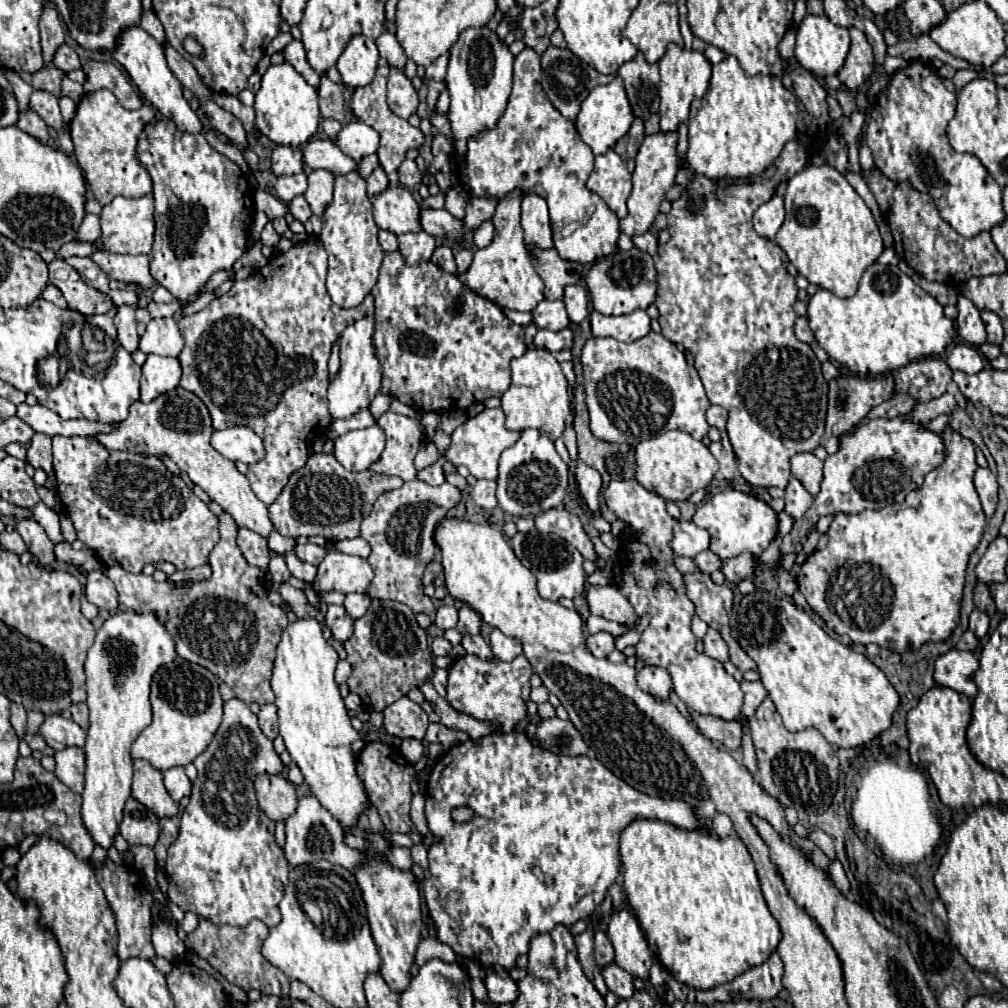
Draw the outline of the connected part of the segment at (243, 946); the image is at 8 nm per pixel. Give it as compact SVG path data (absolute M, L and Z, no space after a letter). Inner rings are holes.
M201 918L197 930L187 934L185 946L191 952L205 958L215 970L219 970L227 978L227 982L243 988L245 992L255 988L261 994L289 996L289 978L271 962L267 962L261 954L261 944L267 936L269 928L261 920L253 920L245 928L235 928L235 926L215 926L205 918Z

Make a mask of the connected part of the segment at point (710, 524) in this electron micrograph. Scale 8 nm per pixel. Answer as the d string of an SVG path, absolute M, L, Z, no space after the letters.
M737 490L721 492L721 494L709 498L707 502L703 502L703 506L697 508L693 522L699 528L709 530L709 534L711 534L709 548L715 554L719 554L723 560L733 558L735 554L743 554L743 550L761 554L771 544L771 540L777 536L777 514L773 512L773 508L759 498L737 492Z

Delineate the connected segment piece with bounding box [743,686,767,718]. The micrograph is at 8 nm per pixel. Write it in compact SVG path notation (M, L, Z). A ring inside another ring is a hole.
M761 686L761 690L743 690L745 694L745 706L743 706L743 714L747 718L751 718L751 714L757 710L759 702L763 702L763 698L767 696L767 690Z

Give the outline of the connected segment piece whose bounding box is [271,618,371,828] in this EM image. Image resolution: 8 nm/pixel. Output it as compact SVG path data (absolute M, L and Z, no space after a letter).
M315 618L291 622L277 646L271 686L279 708L279 734L285 740L287 752L305 776L305 784L321 806L343 826L353 828L361 814L371 810L369 796L357 774L355 754L351 744L359 740L359 732L351 726L345 702L335 682L337 652L323 638Z

